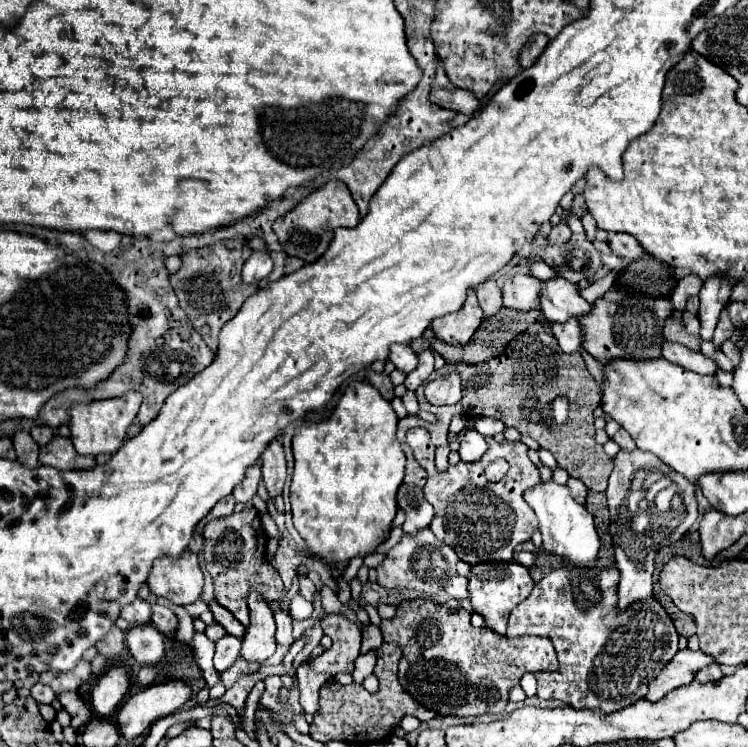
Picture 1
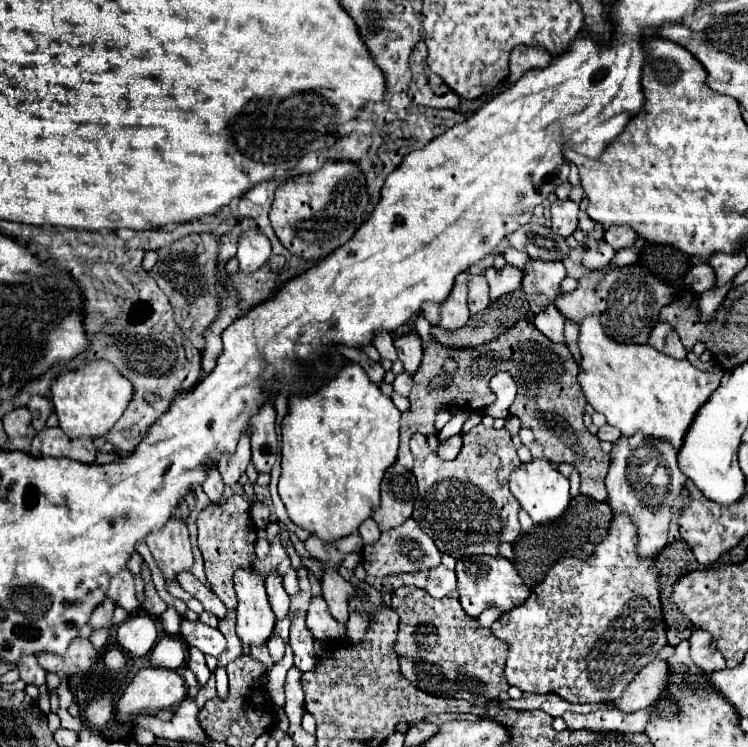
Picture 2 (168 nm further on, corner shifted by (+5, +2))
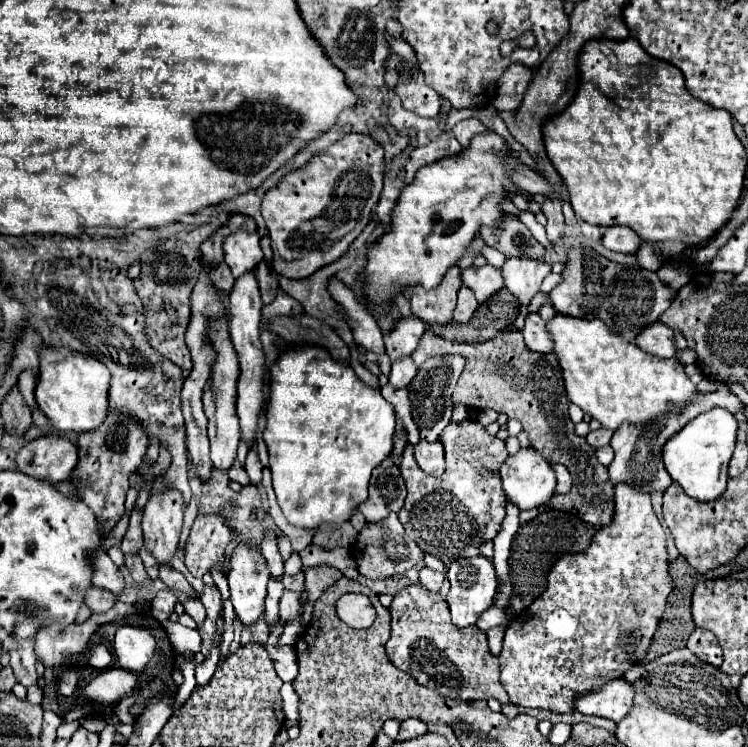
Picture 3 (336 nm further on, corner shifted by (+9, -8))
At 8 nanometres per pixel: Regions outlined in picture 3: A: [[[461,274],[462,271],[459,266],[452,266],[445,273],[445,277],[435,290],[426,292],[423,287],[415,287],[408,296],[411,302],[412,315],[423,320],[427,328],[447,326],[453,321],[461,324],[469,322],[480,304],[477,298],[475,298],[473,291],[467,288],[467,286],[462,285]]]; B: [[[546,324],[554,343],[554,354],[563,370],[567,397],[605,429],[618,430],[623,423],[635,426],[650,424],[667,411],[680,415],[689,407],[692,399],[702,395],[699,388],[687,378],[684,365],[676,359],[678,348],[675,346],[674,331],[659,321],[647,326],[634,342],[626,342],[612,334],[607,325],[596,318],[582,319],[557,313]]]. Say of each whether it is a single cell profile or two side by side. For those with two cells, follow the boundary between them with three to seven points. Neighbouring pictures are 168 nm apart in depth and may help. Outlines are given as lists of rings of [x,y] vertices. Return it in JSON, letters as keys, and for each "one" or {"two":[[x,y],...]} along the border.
{"A":{"two":[[462,285],[458,289],[456,297],[453,313],[454,320]]},"B":{"two":[[633,342],[657,357],[675,358]]}}

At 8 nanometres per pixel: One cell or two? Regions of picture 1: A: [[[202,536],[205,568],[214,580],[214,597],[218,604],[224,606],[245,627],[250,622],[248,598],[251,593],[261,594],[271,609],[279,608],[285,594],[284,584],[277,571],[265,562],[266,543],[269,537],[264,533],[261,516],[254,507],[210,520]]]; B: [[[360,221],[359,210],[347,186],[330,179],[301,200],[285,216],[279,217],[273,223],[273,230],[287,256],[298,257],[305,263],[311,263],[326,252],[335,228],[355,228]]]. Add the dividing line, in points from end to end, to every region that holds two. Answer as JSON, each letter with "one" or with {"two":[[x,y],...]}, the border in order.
{"A":"one","B":"one"}

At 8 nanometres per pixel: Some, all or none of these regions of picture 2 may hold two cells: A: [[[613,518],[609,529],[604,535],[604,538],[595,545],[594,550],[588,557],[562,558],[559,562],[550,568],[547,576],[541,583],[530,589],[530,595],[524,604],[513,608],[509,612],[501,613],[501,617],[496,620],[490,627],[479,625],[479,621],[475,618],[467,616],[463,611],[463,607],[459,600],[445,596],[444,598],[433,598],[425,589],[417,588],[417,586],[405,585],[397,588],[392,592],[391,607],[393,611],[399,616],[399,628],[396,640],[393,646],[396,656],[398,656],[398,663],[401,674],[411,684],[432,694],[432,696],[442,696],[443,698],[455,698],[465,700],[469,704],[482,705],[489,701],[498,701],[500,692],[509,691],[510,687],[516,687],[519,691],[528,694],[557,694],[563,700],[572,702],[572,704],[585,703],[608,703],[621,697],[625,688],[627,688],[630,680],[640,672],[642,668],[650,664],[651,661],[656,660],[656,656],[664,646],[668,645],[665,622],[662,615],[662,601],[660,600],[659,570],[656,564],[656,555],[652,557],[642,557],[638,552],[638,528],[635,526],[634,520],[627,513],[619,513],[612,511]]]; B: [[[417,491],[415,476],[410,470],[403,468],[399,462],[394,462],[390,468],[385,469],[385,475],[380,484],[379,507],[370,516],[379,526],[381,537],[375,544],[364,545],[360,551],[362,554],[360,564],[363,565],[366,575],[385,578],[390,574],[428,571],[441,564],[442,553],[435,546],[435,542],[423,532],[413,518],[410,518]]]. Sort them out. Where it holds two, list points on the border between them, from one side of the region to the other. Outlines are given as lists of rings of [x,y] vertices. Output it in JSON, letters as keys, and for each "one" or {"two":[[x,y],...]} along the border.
{"A":{"two":[[490,626],[492,633],[506,644],[507,655],[503,675],[510,686]]},"B":{"two":[[409,517],[395,527],[381,531]]}}

